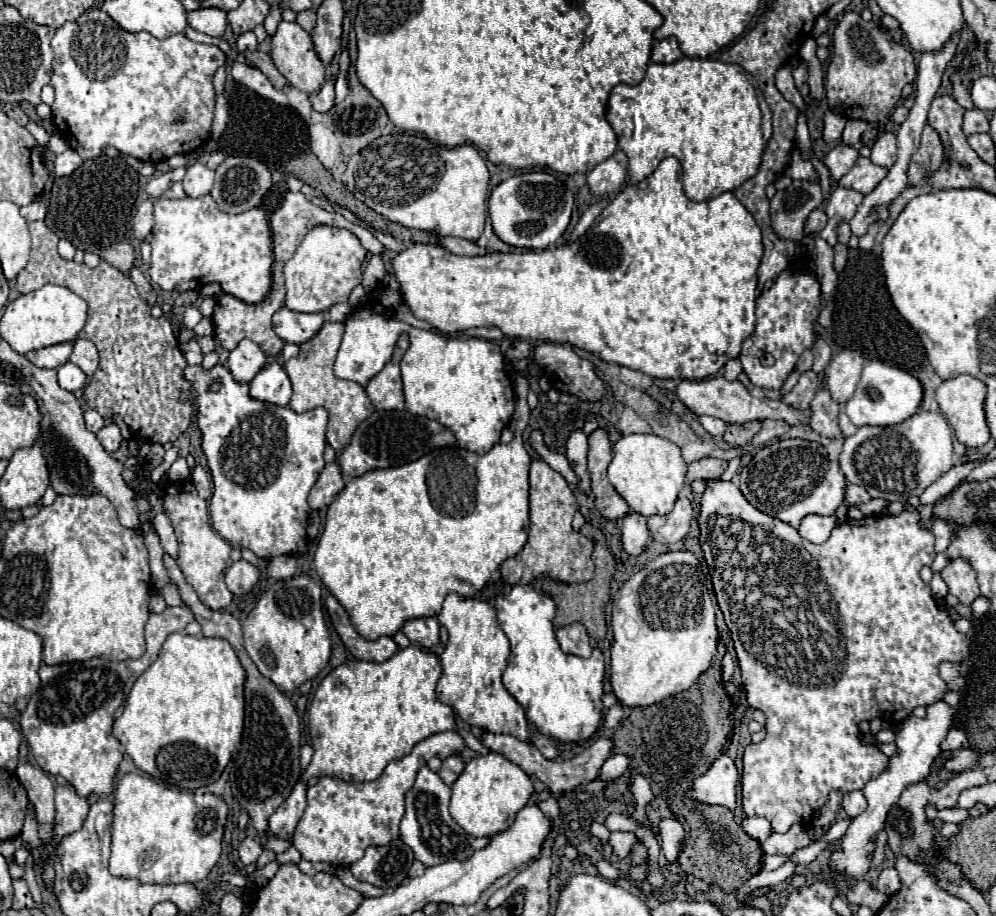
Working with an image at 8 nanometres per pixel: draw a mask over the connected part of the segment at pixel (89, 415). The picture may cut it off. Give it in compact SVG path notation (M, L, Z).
M88 409L88 411L84 413L84 417L86 417L86 429L88 429L88 431L98 433L98 431L104 427L104 419L100 417L100 413L98 413L98 411Z

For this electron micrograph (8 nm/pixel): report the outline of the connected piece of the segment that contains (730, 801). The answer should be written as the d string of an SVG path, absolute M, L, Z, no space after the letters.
M720 755L706 775L698 777L688 793L690 799L698 799L704 803L724 805L730 811L736 809L736 785L738 785L738 769L730 755Z

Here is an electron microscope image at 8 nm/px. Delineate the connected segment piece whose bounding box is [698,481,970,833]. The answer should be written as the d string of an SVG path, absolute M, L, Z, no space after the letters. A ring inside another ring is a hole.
M708 481L708 487L702 495L702 507L700 507L700 545L704 551L704 559L710 567L714 591L718 605L724 613L726 625L732 631L732 639L736 645L736 655L742 671L742 683L746 689L746 697L750 707L764 711L766 715L766 737L758 745L748 745L744 749L744 771L742 771L742 807L746 815L758 815L770 821L772 831L786 833L794 823L800 823L802 827L810 827L812 819L818 809L824 807L828 801L828 793L832 789L840 789L842 793L850 793L854 789L862 789L870 779L878 777L888 769L888 757L876 747L876 745L862 745L860 743L860 721L872 721L876 717L884 721L904 721L916 707L928 707L934 701L940 701L948 689L938 673L940 663L962 663L968 657L968 635L962 635L954 627L954 619L948 615L946 609L942 609L932 593L930 585L920 579L920 569L924 565L932 565L936 551L934 551L934 535L930 529L924 529L920 525L920 513L904 509L898 515L870 515L862 517L858 521L846 521L842 525L836 525L832 535L820 543L814 545L800 537L800 533L786 525L784 521L778 521L776 517L770 517L762 513L760 509L754 509L742 491L730 483L730 481Z

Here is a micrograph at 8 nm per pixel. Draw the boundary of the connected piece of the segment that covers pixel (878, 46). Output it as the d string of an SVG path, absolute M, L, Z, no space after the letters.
M856 11L842 15L832 35L832 61L826 71L826 97L832 111L846 119L878 123L892 113L904 85L912 83L914 75L916 63L912 53L896 43L890 31L880 23L864 21Z

